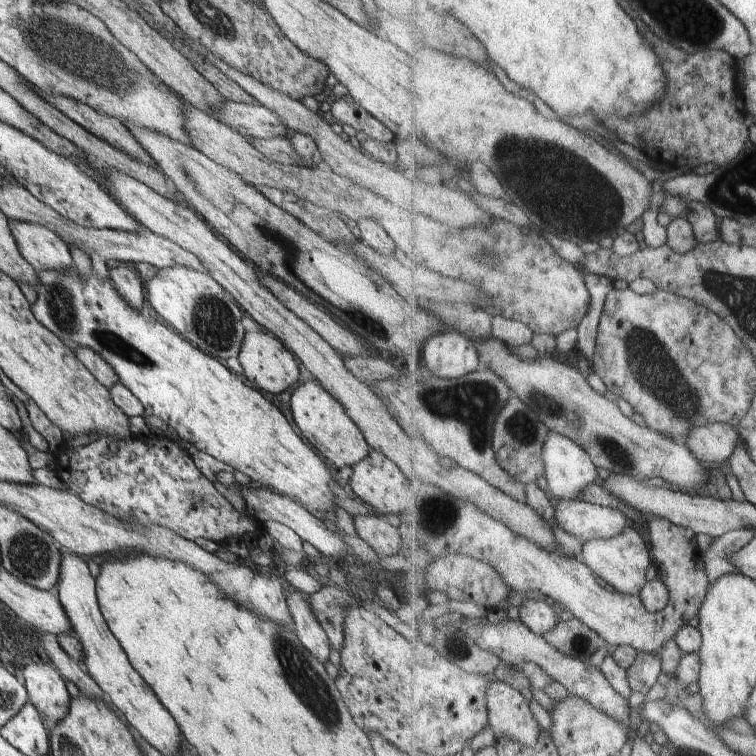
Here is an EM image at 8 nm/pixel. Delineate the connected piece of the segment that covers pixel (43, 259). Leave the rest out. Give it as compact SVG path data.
M8 220L18 252L36 271L65 271L74 267L69 246L46 225Z

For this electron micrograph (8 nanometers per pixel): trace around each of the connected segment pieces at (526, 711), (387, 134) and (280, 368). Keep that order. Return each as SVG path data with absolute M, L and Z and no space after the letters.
M503 680L489 686L487 708L498 737L512 735L526 744L534 744L540 738L542 727L528 702L520 690Z
M350 98L334 99L331 112L338 123L347 123L354 127L354 130L365 132L370 139L394 147L395 134Z
M246 332L237 356L242 366L242 377L252 387L268 394L282 394L298 380L298 366L292 353L274 335L266 332Z

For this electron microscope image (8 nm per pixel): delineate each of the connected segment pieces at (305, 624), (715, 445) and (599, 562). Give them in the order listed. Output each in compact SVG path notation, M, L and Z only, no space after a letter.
M286 581L285 590L291 620L300 642L323 664L330 654L330 641L309 605L296 588Z
M712 423L697 426L684 442L704 462L728 460L743 442L741 432L728 423Z
M632 524L621 535L612 538L601 538L584 544L581 558L585 560L602 578L623 593L640 595L649 583L648 570L657 562L644 536L632 527Z

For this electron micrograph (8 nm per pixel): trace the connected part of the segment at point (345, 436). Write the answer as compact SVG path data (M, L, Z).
M310 380L296 388L291 395L290 406L293 420L300 428L302 436L336 468L353 467L362 462L371 451L362 431L344 413L342 405L333 399L316 380Z

